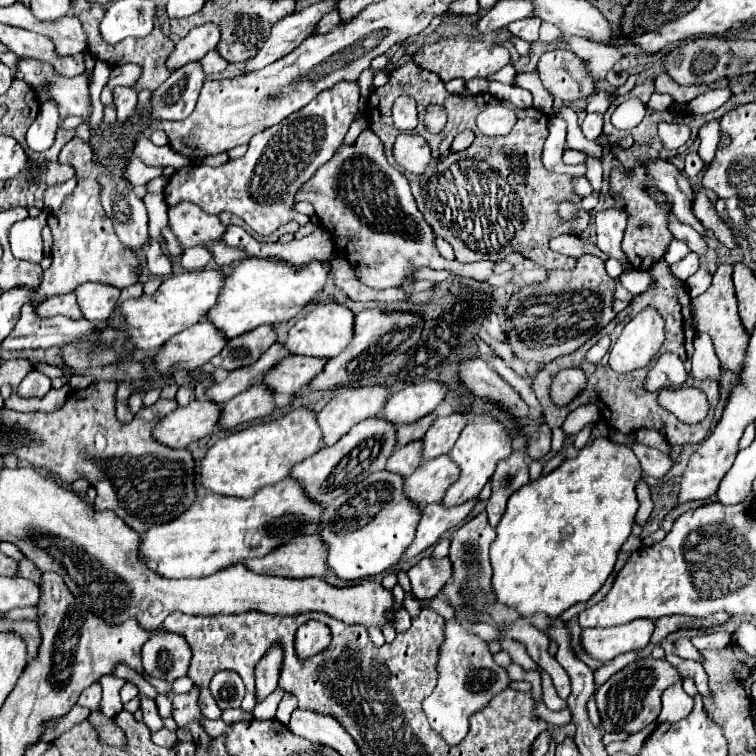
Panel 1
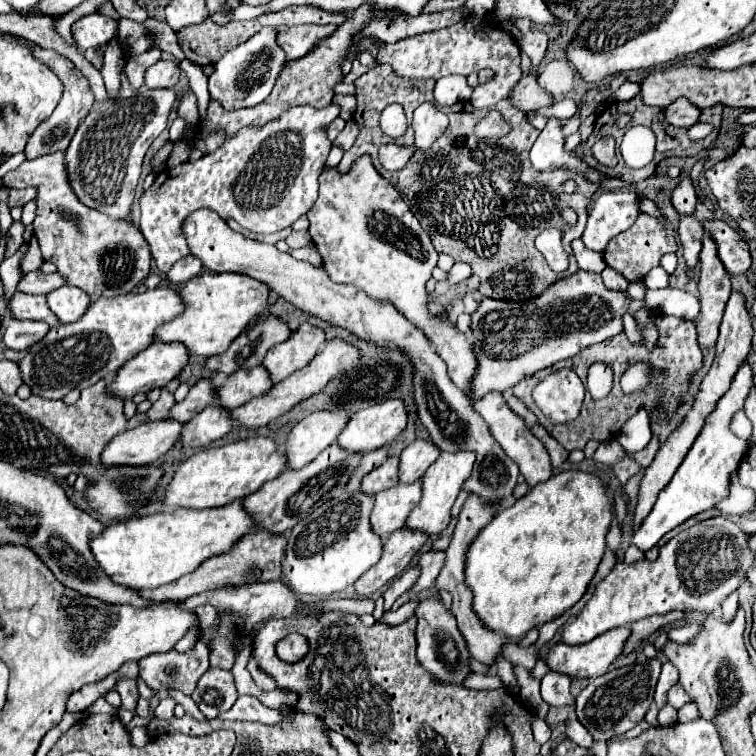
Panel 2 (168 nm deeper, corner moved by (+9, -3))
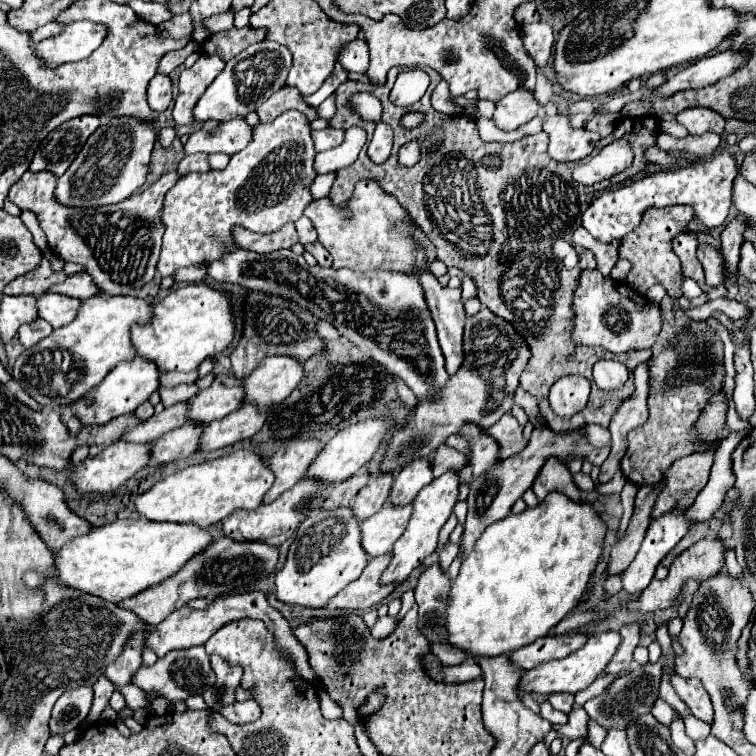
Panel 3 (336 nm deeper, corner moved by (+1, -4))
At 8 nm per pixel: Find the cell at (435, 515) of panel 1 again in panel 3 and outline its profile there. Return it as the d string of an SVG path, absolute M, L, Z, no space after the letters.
M391 554L375 556L371 564L363 570L363 574L353 580L345 590L341 590L327 608L349 608L349 610L367 610L371 606L377 606L383 598L387 598L395 590L393 584L381 584L381 574L387 570L391 562Z

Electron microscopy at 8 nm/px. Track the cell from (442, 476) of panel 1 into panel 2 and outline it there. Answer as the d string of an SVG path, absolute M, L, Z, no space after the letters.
M415 481L415 483L409 483L409 485L397 485L397 487L391 487L391 489L375 495L375 505L373 505L373 511L371 511L371 529L375 529L379 533L379 537L391 535L391 531L403 527L405 519L409 517L409 513L413 511L413 507L421 499L421 487L419 485L421 485L421 481Z

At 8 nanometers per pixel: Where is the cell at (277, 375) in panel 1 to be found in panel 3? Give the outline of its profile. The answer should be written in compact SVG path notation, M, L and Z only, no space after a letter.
M219 374L209 388L199 390L195 398L189 400L189 420L201 424L219 420L237 410L243 404L243 398L243 380L231 374Z

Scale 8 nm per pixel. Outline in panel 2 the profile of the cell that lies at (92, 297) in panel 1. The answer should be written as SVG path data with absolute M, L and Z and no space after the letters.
M69 285L55 289L47 295L47 305L61 323L73 323L75 319L79 319L87 311L89 303L91 301L87 293Z

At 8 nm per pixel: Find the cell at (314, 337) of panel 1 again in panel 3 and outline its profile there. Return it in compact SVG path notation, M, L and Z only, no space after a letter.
M267 356L243 380L245 402L257 404L259 408L279 404L301 382L303 374L303 364L295 356Z

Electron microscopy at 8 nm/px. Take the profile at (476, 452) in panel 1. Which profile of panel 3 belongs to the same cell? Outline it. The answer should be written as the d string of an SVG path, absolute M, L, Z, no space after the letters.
M447 470L445 474L441 474L439 478L435 478L431 484L427 484L417 498L413 500L413 514L409 520L407 530L403 532L403 536L395 542L393 546L393 560L389 564L389 568L383 574L383 582L403 582L413 568L417 568L437 546L437 538L439 538L439 530L443 528L443 524L449 520L453 506L457 502L459 496L459 472L457 470Z

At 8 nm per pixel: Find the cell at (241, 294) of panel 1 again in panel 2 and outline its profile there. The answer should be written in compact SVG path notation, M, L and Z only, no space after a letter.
M201 273L177 291L183 299L183 311L163 323L163 327L155 331L155 339L163 343L183 343L191 357L199 355L205 359L223 353L229 343L267 309L271 293L263 283L239 273Z

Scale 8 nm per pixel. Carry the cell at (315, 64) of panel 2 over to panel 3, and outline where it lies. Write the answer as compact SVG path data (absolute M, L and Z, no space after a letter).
M291 86L281 88L281 90L275 92L269 100L265 100L265 104L259 106L257 114L259 114L259 120L261 120L261 122L271 122L271 120L275 120L275 116L279 116L279 112L285 112L285 110L291 110L291 108L303 112L309 120L317 120L317 118L319 118L317 108L309 106L309 104L303 100L303 94L297 92L297 90L291 88Z

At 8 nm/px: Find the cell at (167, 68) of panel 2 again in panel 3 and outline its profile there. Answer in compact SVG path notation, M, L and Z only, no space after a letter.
M155 74L147 88L147 100L155 112L167 110L171 104L171 78L165 74Z

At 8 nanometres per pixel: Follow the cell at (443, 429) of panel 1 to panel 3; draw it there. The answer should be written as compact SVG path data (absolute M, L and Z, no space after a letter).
M429 456L413 460L395 476L395 484L391 488L389 502L395 506L405 506L413 502L419 490L427 486L431 480L433 480L433 466L429 462Z

